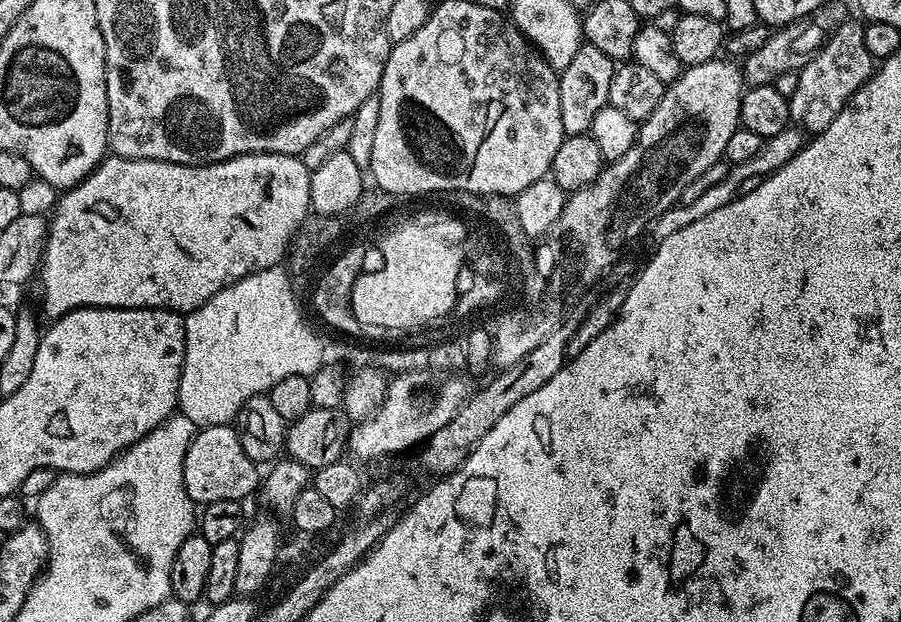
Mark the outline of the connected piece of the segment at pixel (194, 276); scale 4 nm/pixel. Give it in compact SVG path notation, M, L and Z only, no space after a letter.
M259 152L253 156L235 156L233 160L224 160L221 164L172 164L109 155L81 184L67 189L51 213L48 241L44 244L44 259L38 269L40 300L44 303L44 312L48 318L65 316L76 308L170 308L181 314L193 312L226 286L255 272L277 267L285 259L292 237L309 212L310 173L299 156Z

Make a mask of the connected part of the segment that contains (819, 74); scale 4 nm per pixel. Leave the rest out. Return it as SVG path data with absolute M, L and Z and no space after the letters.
M849 18L832 31L832 35L820 47L820 53L799 71L798 90L790 97L788 105L793 121L805 133L815 134L826 130L843 110L852 96L866 83L874 71L870 50L866 50L864 24Z

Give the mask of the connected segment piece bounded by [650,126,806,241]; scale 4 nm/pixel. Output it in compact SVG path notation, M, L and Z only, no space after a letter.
M790 126L786 130L782 130L782 132L776 134L774 138L765 140L758 154L754 154L754 157L750 158L749 161L731 165L726 177L722 178L721 182L718 182L717 185L706 190L701 197L696 198L690 203L677 203L664 211L662 215L658 216L656 220L653 221L650 232L653 232L657 241L662 241L666 237L674 234L674 230L680 230L685 226L690 226L692 222L696 222L701 218L706 218L709 214L714 214L714 211L720 210L722 206L728 205L730 201L734 200L736 196L741 193L740 188L745 179L754 177L763 179L770 173L778 171L778 169L784 166L794 154L801 151L805 142L805 135L799 127Z

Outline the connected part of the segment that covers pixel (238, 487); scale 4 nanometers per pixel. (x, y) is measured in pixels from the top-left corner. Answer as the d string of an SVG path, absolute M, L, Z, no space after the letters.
M219 424L197 431L186 450L182 478L186 494L190 494L197 506L227 500L247 501L247 496L262 484L261 469L250 458L246 458L246 450L242 450L242 442L232 424Z

